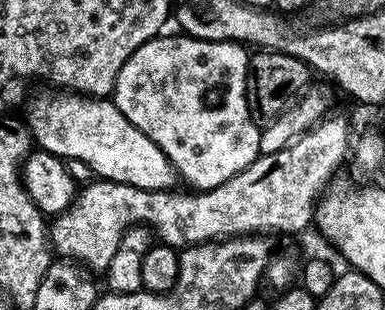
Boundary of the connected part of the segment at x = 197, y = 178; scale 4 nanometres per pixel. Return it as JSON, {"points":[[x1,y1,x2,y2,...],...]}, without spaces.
{"points":[[159,36,148,40,140,48,136,48,132,52,132,56,126,61,124,68,120,68,118,79,114,85,112,101,116,108,120,108,120,112,124,112,124,116,131,124,136,128,140,128,140,132,144,132,144,136,151,138,162,149,164,156,168,156,168,160,174,165,175,175,181,181,183,178,190,185,187,187,193,188,198,192,211,190,220,184,224,184,224,180,232,180,232,176,244,172,244,168,248,168,248,164,252,164,257,160,259,154,262,153,262,149,260,148,262,130,259,123,255,122,254,117,250,115,248,96,246,95,246,81,248,80,248,72,250,71,251,51,241,42,205,42,199,38,189,36,177,36,178,38,166,37]]}

